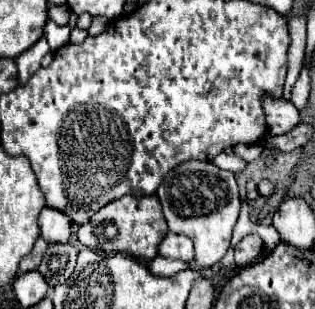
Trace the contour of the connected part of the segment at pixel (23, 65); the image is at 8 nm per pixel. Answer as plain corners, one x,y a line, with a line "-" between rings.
40,38
30,50
26,50
24,54
20,54
20,56
16,58
20,84
28,82
28,78
40,68
40,62
42,62
42,58
44,58
48,52
50,52
50,46
48,46
46,38

